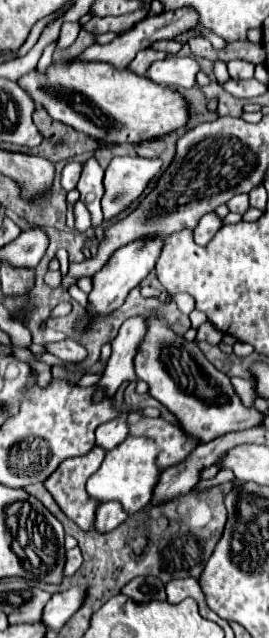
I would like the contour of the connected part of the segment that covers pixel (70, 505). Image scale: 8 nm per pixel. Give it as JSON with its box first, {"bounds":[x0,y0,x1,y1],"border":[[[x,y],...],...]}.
{"bounds":[44,447,106,531],"border":[[[92,447],[86,455],[80,455],[80,457],[74,457],[74,459],[64,459],[62,467],[58,467],[58,471],[54,471],[54,475],[50,475],[50,479],[46,479],[46,483],[44,483],[44,487],[54,497],[54,501],[64,511],[64,515],[68,519],[72,519],[78,527],[82,527],[82,531],[88,531],[92,527],[94,511],[96,511],[96,505],[98,505],[98,501],[90,501],[90,497],[84,491],[84,485],[86,485],[88,477],[100,467],[104,455],[106,455],[104,449]]]}

